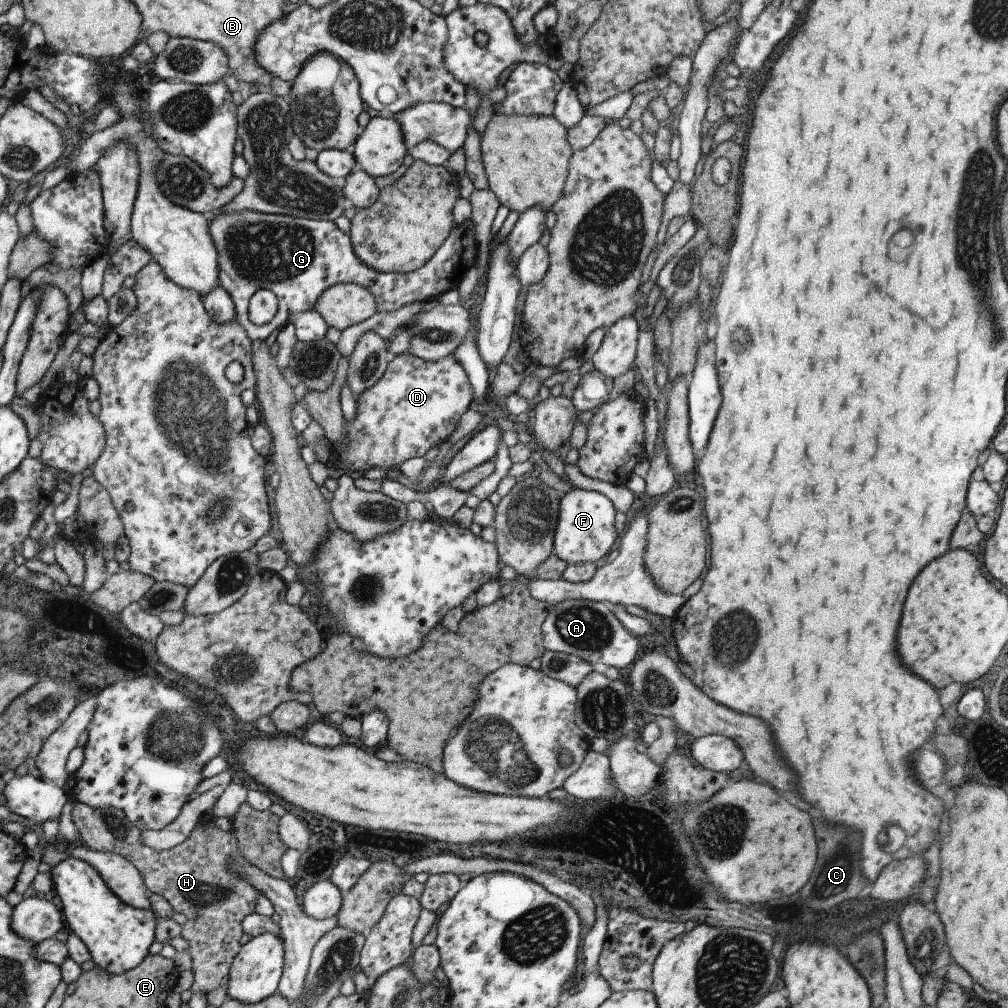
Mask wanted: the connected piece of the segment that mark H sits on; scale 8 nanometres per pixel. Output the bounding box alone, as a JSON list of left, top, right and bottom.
[70,800,260,994]

